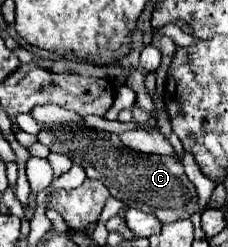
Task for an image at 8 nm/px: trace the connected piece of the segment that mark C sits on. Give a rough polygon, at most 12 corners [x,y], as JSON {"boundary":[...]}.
{"boundary":[[36,105],[36,135],[162,223],[200,211],[176,157],[136,153],[78,113]]}

